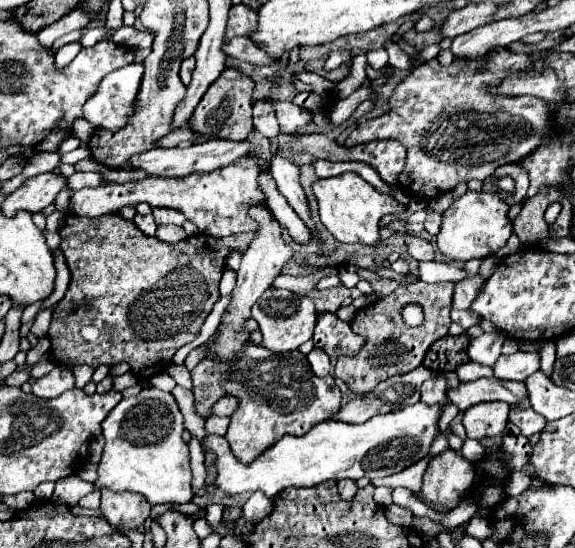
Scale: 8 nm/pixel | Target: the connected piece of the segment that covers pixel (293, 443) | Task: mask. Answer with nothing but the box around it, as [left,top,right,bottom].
[205,403,443,497]

